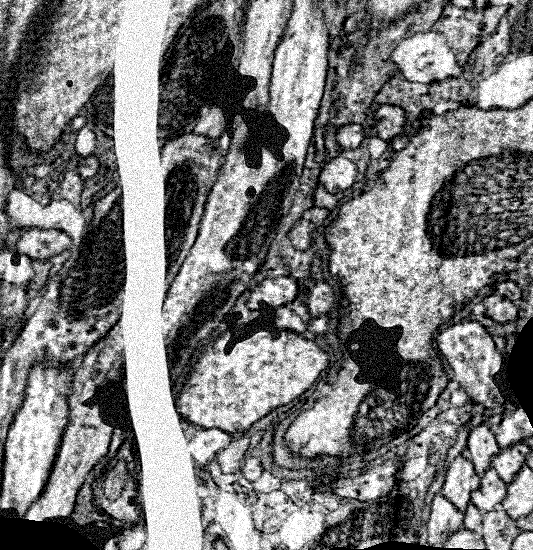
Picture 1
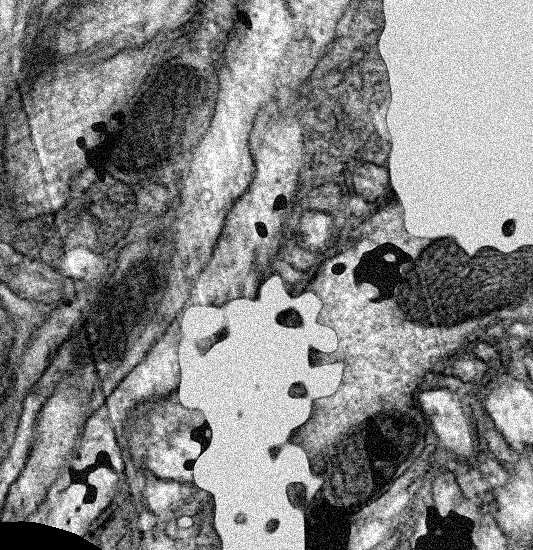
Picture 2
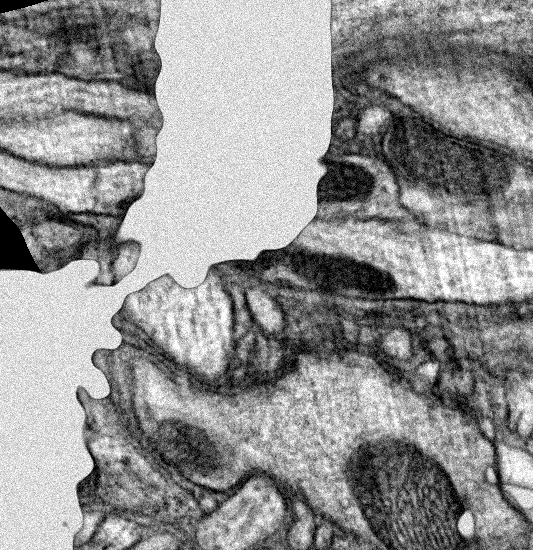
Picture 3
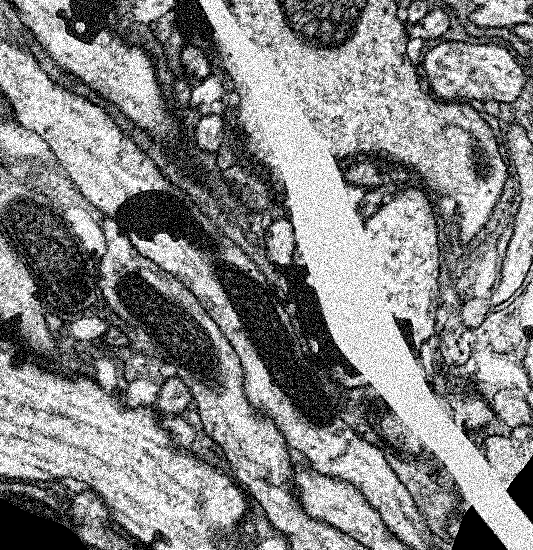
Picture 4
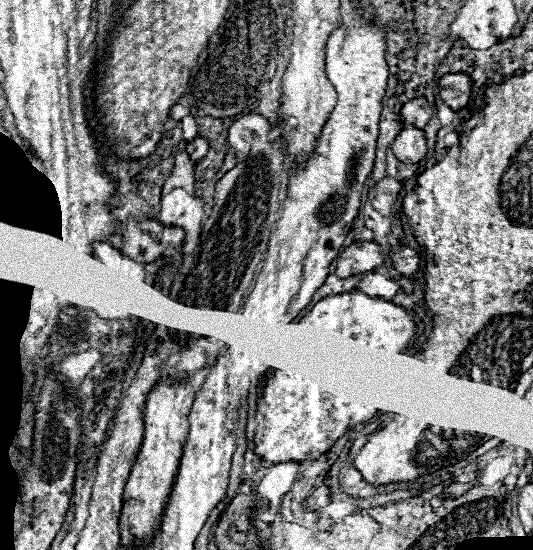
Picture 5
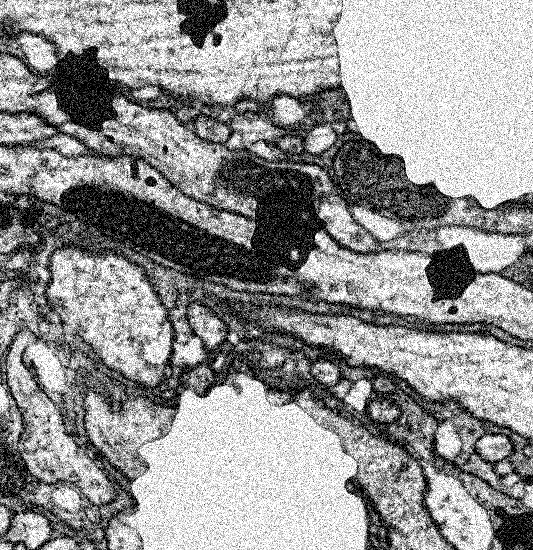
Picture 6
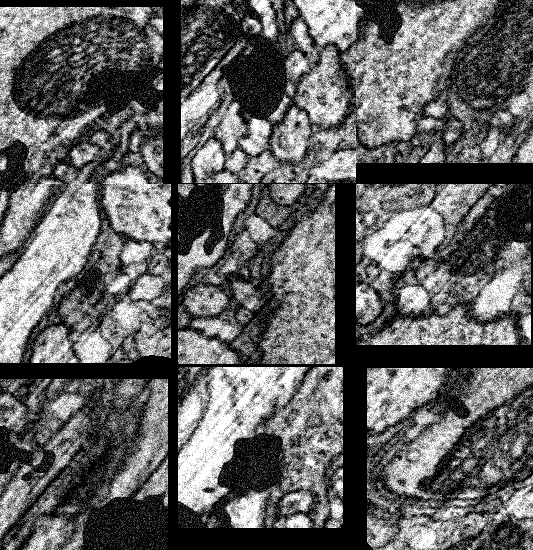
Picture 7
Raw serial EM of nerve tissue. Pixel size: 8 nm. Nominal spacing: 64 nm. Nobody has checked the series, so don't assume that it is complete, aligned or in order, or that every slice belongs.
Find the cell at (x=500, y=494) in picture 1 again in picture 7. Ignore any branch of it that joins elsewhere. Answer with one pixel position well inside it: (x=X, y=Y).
(x=259, y=130)

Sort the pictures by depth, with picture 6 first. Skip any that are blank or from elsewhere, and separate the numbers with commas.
6, 4, 3, 1, 5, 2, 7

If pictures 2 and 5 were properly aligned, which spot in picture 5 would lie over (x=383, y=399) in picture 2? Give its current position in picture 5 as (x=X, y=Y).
(x=497, y=298)

